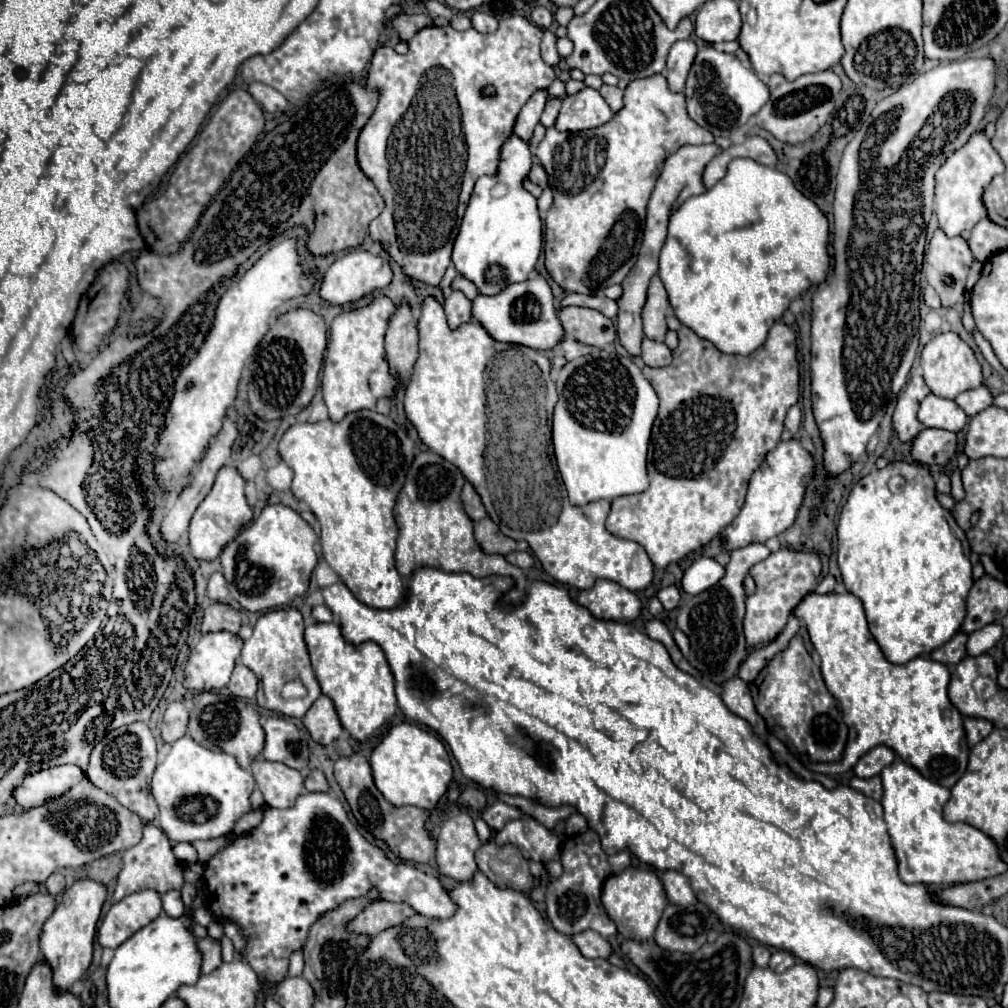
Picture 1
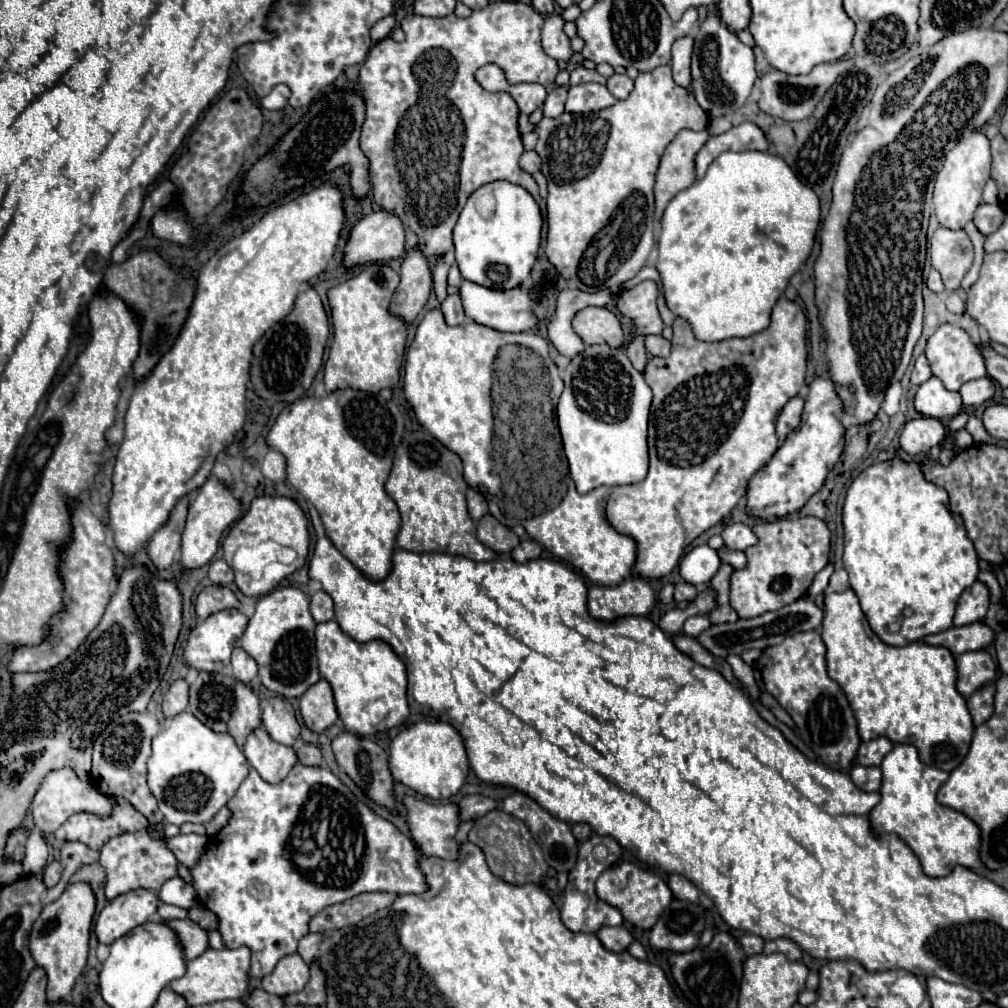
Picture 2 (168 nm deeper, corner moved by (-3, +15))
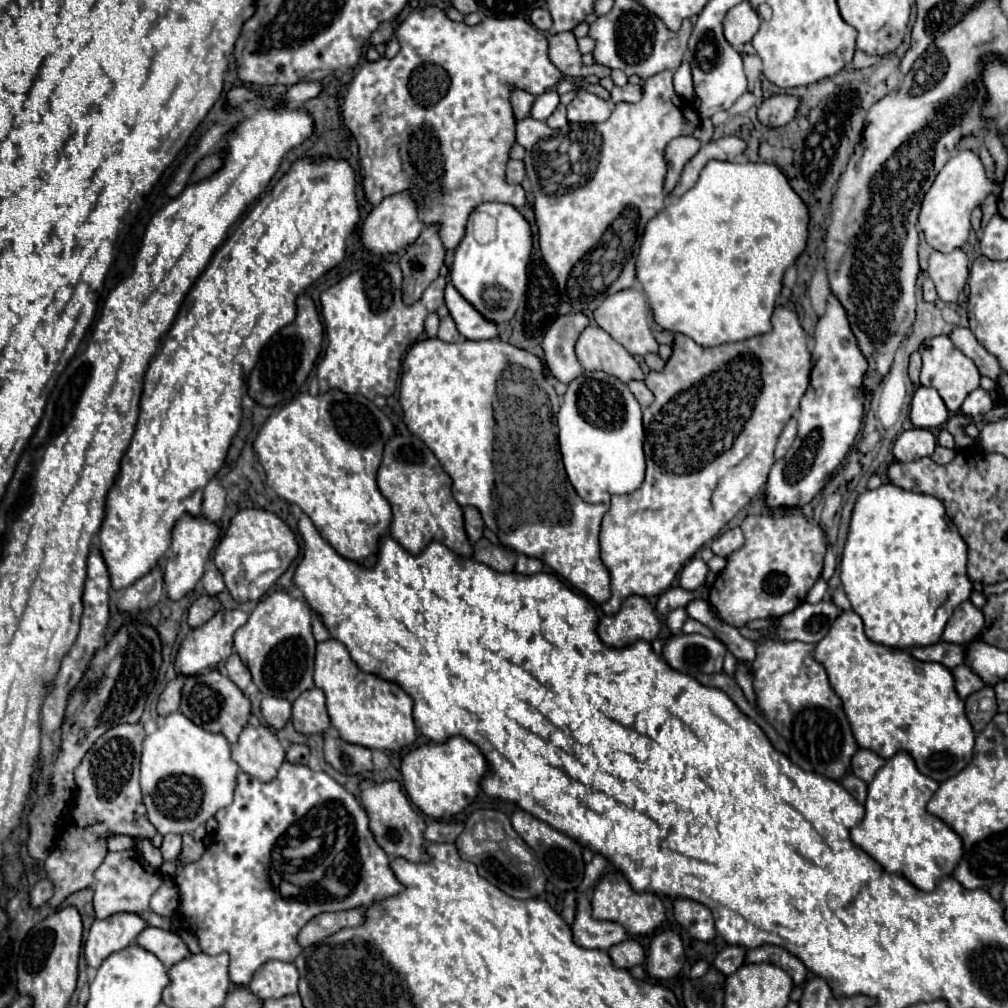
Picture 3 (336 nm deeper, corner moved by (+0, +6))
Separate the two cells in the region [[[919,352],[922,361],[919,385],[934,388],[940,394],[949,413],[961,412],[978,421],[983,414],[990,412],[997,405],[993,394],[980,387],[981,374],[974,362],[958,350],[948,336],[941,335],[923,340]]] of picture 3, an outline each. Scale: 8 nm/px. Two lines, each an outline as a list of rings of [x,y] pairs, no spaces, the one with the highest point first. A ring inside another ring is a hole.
[[[945,335],[923,340],[919,352],[922,361],[919,385],[934,388],[940,394],[949,413],[959,413],[966,396],[980,387],[981,374],[979,374],[978,368]]]
[[[978,387],[966,396],[960,412],[969,416],[970,419],[978,421],[983,414],[990,412],[996,405],[997,400],[993,399],[993,394],[984,390],[984,388]]]

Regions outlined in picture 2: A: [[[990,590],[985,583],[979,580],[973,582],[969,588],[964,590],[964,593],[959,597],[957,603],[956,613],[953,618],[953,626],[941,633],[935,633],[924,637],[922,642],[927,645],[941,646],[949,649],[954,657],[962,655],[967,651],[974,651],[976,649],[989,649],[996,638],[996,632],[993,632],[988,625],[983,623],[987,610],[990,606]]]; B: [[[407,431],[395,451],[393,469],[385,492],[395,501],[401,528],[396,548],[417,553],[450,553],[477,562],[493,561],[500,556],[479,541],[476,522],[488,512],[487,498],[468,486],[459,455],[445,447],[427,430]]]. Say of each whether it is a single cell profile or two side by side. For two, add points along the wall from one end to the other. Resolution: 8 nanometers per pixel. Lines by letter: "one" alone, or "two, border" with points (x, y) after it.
A: two, border (982, 621), (976, 620), (967, 624), (953, 626)
B: two, border (468, 486), (465, 490), (465, 502), (467, 512), (475, 522)

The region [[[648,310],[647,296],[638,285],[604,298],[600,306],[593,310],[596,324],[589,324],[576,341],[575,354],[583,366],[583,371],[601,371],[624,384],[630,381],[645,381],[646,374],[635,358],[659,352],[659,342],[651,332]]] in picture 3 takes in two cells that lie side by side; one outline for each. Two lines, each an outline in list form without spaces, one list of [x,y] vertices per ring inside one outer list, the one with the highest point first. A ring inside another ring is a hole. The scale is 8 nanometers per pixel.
[[[637,285],[627,290],[620,290],[615,294],[610,294],[610,297],[604,298],[600,306],[593,310],[593,317],[595,325],[610,334],[610,337],[614,338],[615,342],[622,344],[631,356],[635,358],[645,357],[650,353],[657,354],[659,352],[659,342],[655,340],[655,336],[651,332],[648,310],[647,296]]]
[[[589,324],[582,331],[576,341],[575,354],[583,371],[601,371],[624,384],[645,381],[646,374],[635,357],[598,325]]]

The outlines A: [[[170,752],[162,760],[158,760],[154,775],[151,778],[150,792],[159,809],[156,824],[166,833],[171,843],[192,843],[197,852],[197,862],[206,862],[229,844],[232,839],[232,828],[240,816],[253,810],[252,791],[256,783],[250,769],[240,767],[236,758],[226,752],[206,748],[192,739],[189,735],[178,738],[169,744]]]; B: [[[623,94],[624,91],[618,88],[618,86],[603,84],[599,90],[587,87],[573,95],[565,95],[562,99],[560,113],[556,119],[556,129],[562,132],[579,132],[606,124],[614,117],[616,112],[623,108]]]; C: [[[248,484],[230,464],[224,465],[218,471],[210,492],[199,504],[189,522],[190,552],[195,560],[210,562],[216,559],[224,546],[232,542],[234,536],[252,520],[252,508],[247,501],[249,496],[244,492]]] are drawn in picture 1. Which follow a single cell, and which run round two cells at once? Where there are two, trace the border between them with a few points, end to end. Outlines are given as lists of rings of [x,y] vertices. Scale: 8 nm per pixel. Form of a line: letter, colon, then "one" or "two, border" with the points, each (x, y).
A: two, border (231, 836), (222, 835), (209, 839), (195, 840), (192, 843)
B: two, border (599, 90), (601, 97), (615, 112)
C: one

